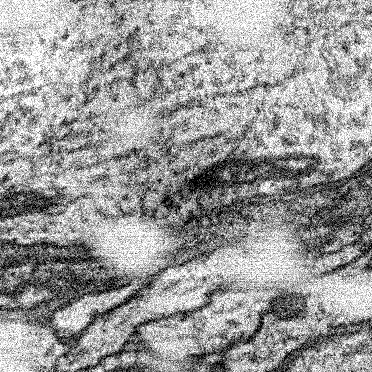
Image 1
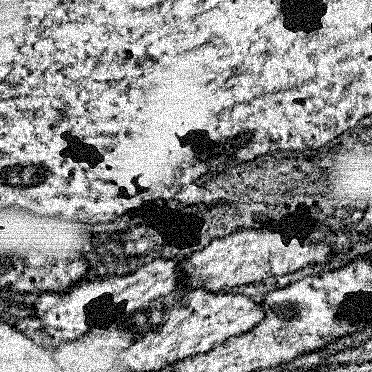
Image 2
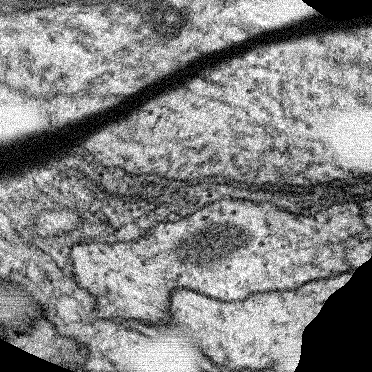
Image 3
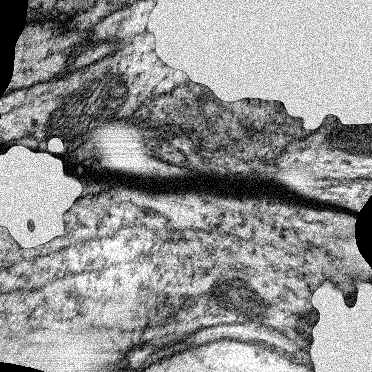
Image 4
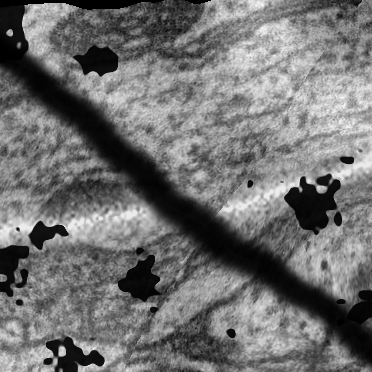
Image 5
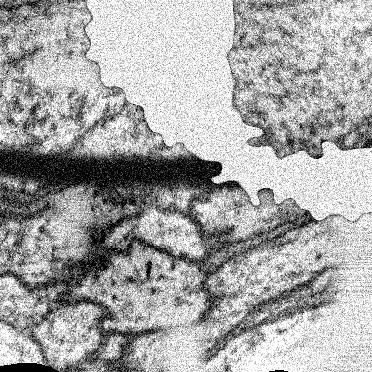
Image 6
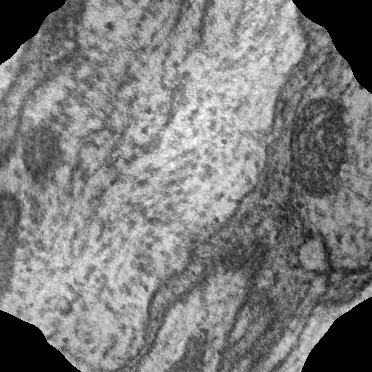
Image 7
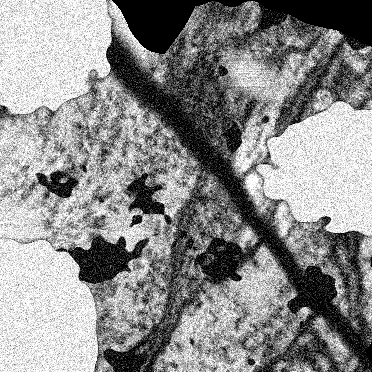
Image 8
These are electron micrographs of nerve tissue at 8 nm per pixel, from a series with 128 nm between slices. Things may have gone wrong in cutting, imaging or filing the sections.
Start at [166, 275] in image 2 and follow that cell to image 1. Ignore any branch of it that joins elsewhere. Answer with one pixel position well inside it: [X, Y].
[72, 321]

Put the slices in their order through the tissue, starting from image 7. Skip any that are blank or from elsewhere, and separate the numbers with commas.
7, 4, 3, 5, 1, 2, 6, 8

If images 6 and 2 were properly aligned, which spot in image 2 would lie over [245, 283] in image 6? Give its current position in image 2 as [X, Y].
[268, 318]

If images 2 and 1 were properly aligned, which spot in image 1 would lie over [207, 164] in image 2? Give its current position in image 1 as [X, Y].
[243, 183]

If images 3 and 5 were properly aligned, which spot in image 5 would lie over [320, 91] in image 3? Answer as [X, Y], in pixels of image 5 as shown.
[365, 107]

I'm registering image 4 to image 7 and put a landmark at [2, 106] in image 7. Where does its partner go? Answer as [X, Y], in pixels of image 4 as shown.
[231, 338]

